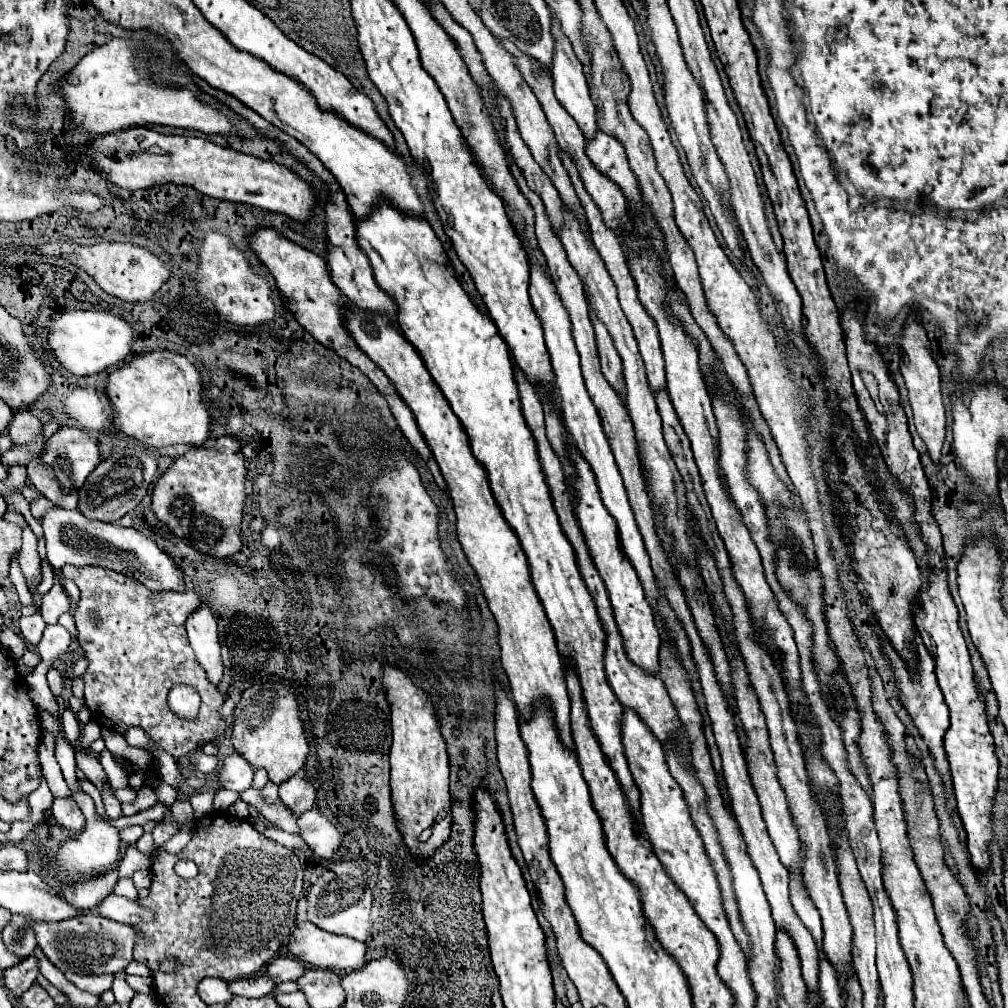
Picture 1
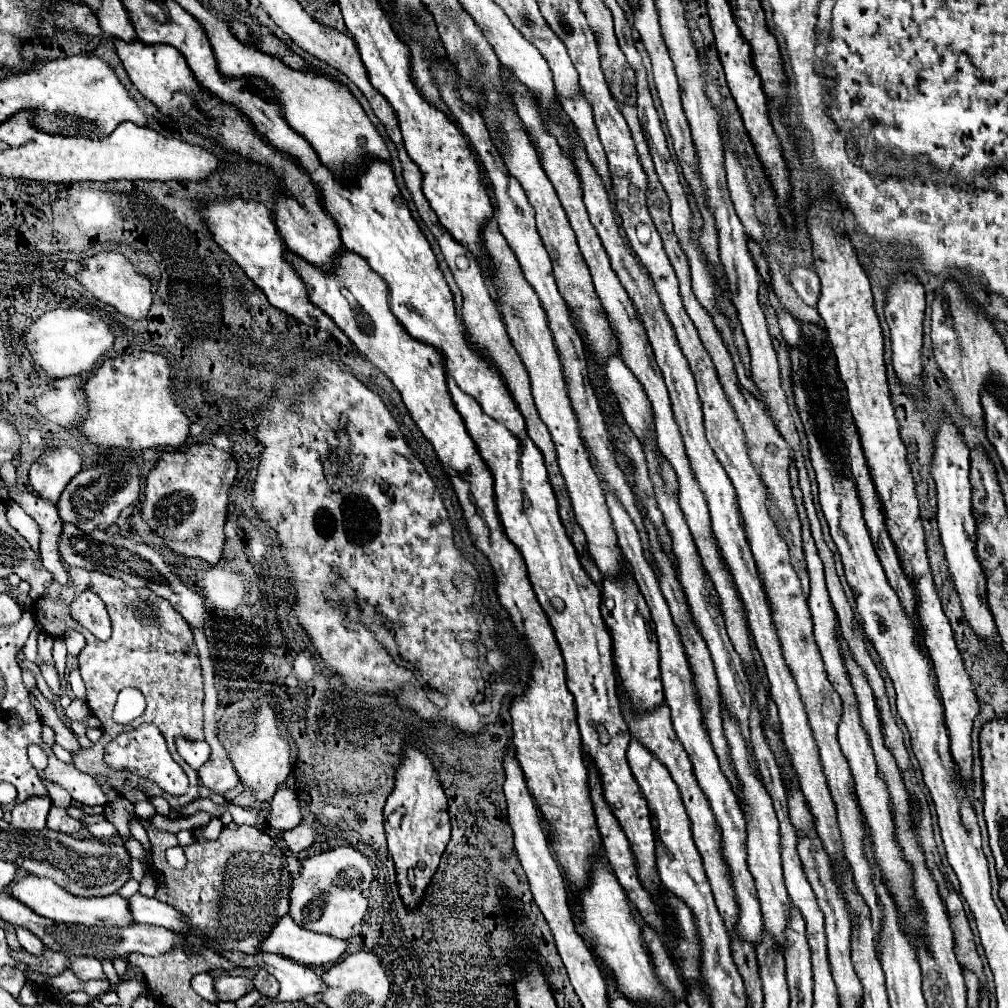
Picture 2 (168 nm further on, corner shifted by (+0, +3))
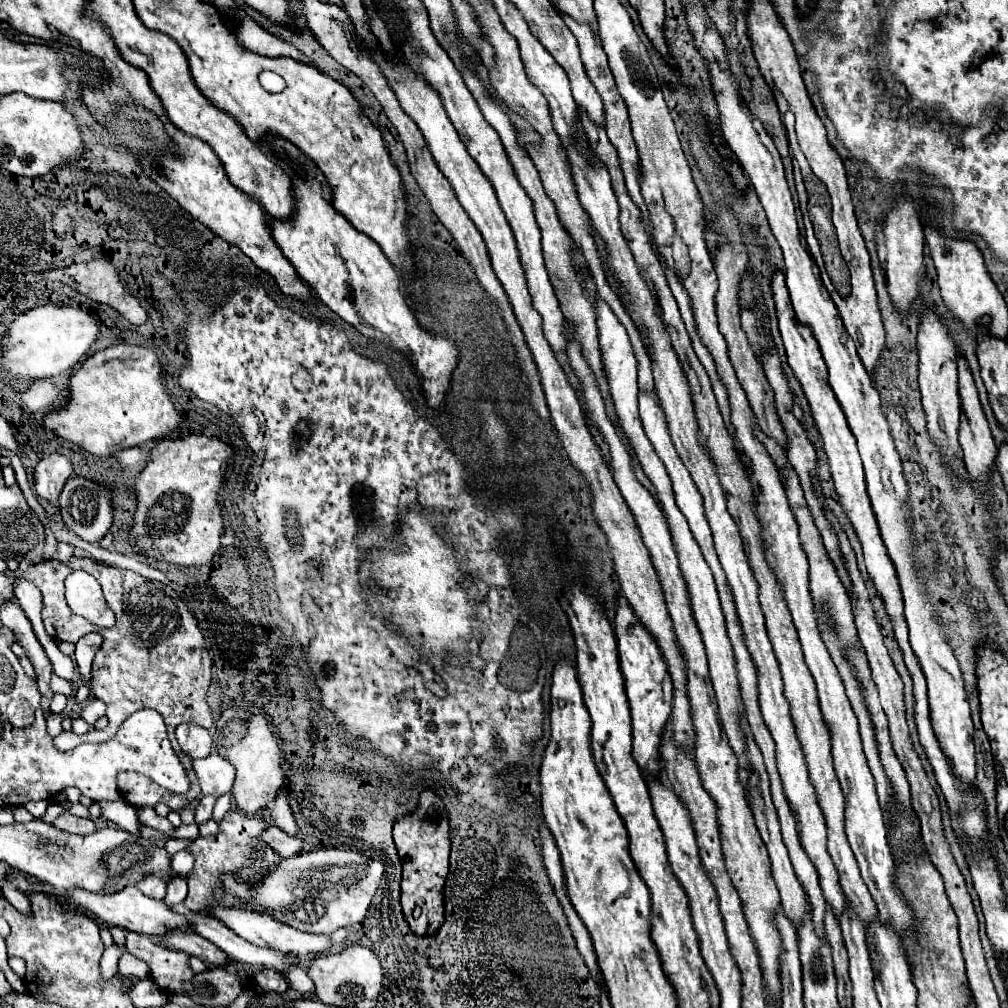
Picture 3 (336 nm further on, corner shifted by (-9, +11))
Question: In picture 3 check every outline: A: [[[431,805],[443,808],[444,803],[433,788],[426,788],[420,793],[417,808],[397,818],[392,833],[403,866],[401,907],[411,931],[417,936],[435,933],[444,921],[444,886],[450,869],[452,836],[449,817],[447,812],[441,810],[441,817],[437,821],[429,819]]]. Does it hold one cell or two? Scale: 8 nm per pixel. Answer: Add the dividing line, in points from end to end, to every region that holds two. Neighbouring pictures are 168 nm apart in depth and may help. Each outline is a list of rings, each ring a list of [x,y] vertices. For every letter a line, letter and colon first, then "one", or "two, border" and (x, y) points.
A: one

